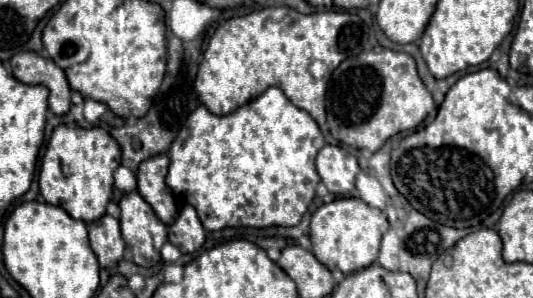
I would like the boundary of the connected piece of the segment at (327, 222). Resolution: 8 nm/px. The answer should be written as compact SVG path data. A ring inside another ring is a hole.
M334 199L318 207L310 221L310 241L316 259L330 271L340 269L344 275L370 267L378 259L380 239L388 231L388 219L380 209L366 205L362 199Z

